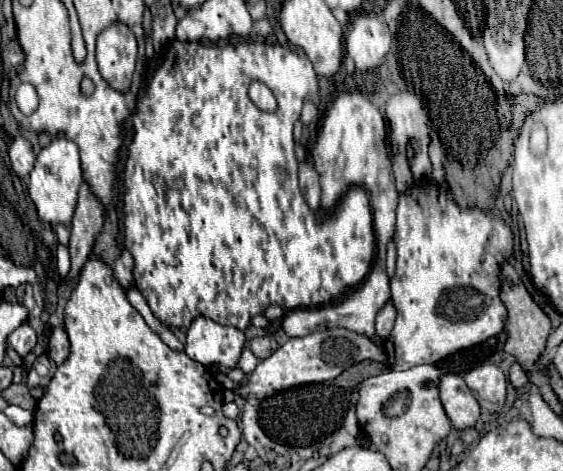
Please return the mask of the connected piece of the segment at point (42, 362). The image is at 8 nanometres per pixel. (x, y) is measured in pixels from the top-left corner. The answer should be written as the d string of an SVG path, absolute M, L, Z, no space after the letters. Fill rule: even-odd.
M41 355L41 357L33 363L33 367L31 367L31 371L29 371L27 387L29 387L29 391L31 391L31 395L33 395L35 399L41 399L41 397L43 397L49 381L51 381L51 377L53 377L51 371L53 371L53 363L51 363L51 359L49 359L47 355Z

